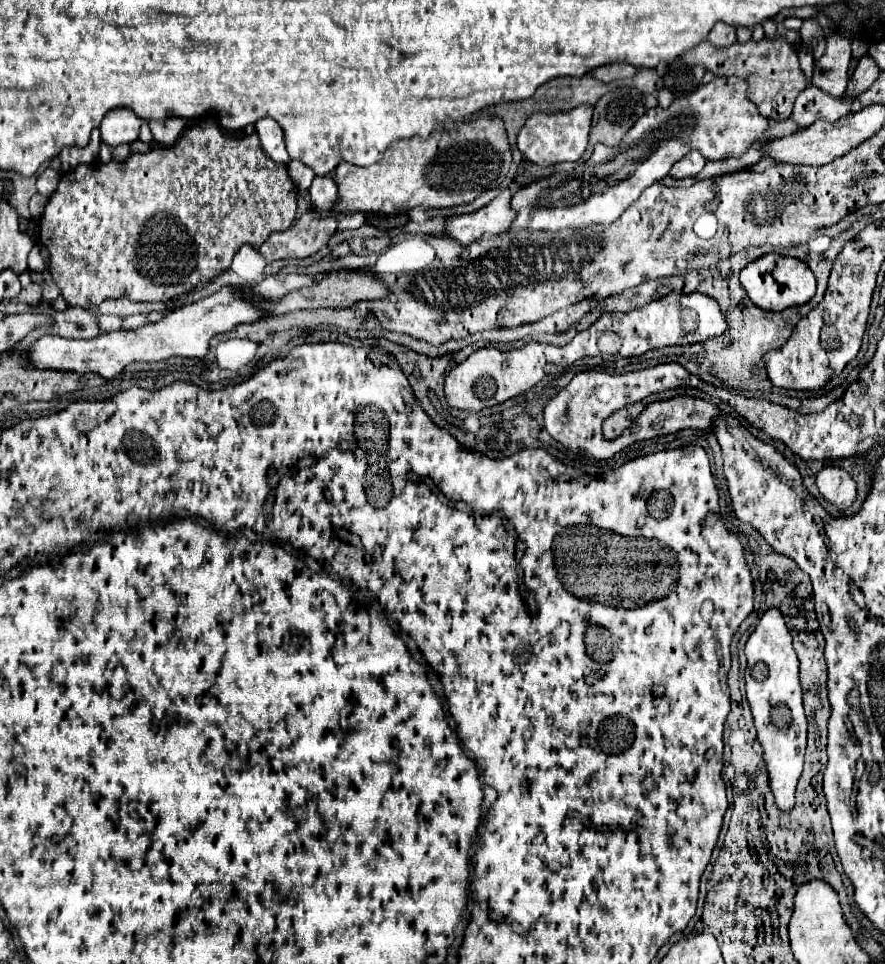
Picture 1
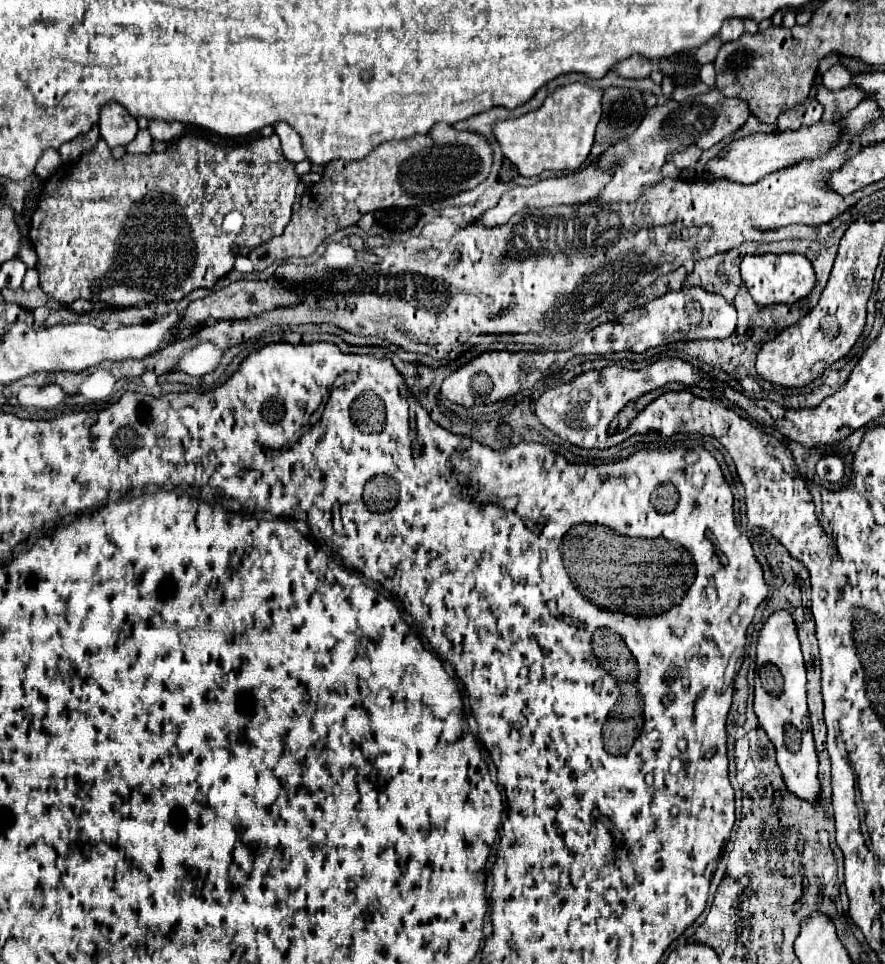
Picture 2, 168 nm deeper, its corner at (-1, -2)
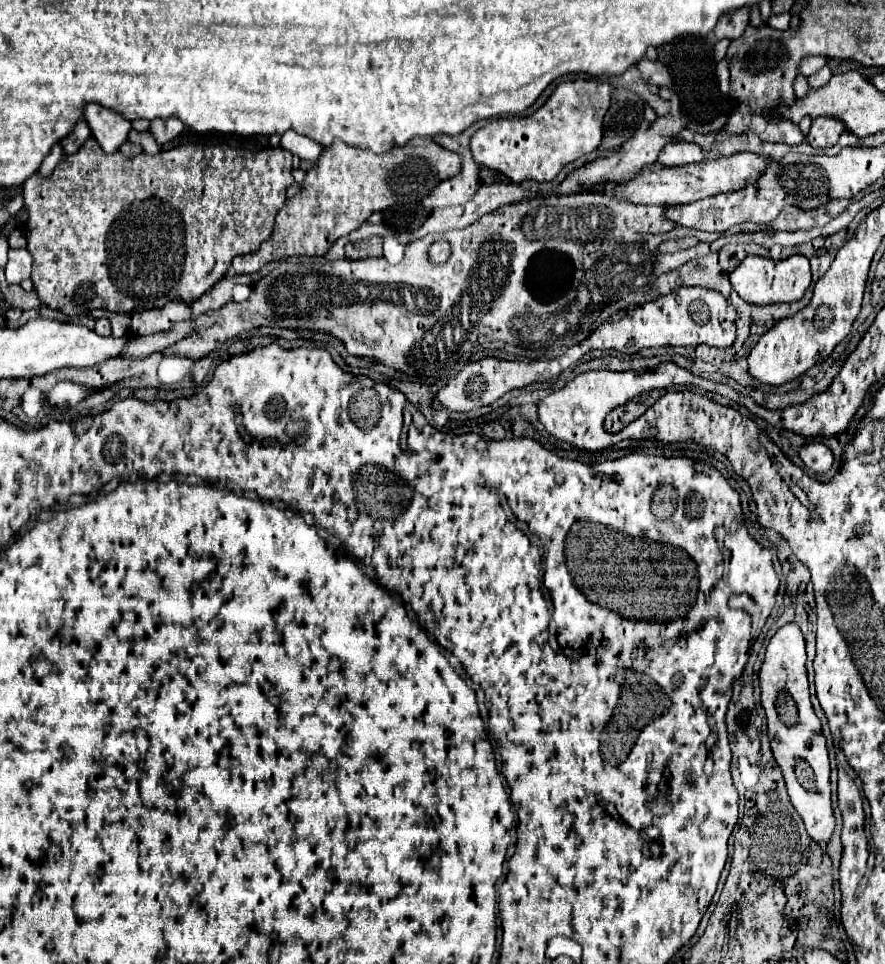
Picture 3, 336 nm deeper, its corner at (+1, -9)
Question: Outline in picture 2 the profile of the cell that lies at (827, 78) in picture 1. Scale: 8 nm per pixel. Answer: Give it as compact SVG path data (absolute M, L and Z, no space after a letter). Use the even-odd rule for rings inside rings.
M838 63L838 65L834 65L832 69L826 71L822 83L824 83L826 89L830 89L830 91L838 91L838 89L848 87L850 81L852 81L852 75Z

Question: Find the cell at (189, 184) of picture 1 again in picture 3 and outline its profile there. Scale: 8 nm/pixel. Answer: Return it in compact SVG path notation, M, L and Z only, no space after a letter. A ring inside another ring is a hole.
M88 138L84 146L76 154L66 154L60 164L54 168L52 176L44 178L38 172L24 182L24 206L28 210L28 224L26 224L26 240L28 250L34 256L32 266L32 282L34 290L42 304L52 310L62 312L64 316L80 316L88 314L88 310L106 308L112 312L136 314L140 310L160 308L170 300L182 298L184 302L192 304L198 300L206 290L210 290L218 280L224 278L230 260L248 252L258 250L258 246L272 234L274 218L278 210L286 202L286 190L294 182L292 178L292 152L284 148L268 148L268 150L244 150L234 148L228 144L182 144L170 150L164 150L156 156L138 154L134 158L126 158L120 150L114 154L104 154L96 138Z

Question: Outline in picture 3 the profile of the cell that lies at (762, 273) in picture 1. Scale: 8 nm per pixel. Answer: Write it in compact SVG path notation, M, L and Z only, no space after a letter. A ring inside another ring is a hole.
M796 254L778 262L760 256L746 256L742 264L730 274L730 282L738 296L750 304L766 306L774 302L796 302L810 286L810 262L808 258Z

